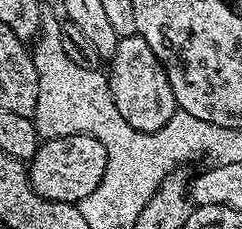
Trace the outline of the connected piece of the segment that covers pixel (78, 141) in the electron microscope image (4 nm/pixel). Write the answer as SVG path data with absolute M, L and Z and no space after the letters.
M72 134L71 136L59 136L58 138L46 138L41 143L41 147L35 152L33 161L28 163L29 183L47 200L56 202L72 202L80 204L95 188L99 188L99 180L103 180L103 172L107 172L107 148L95 140L95 136L86 134Z

